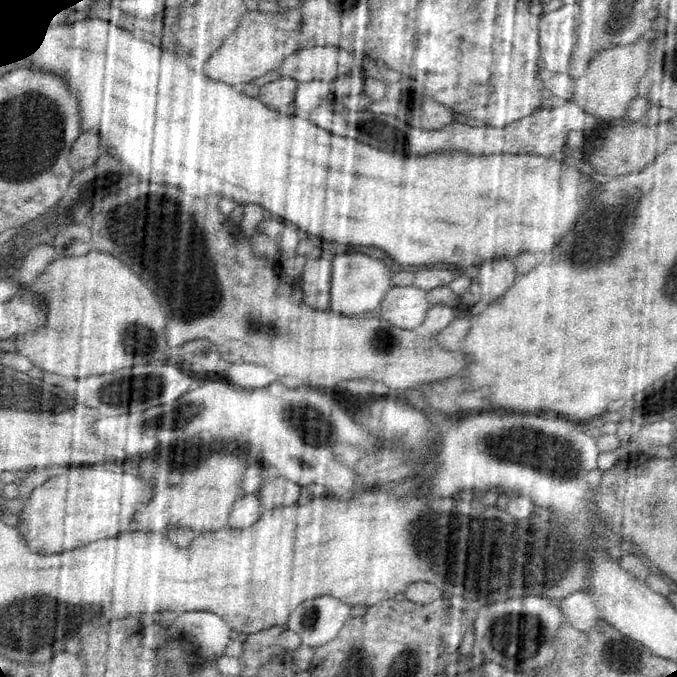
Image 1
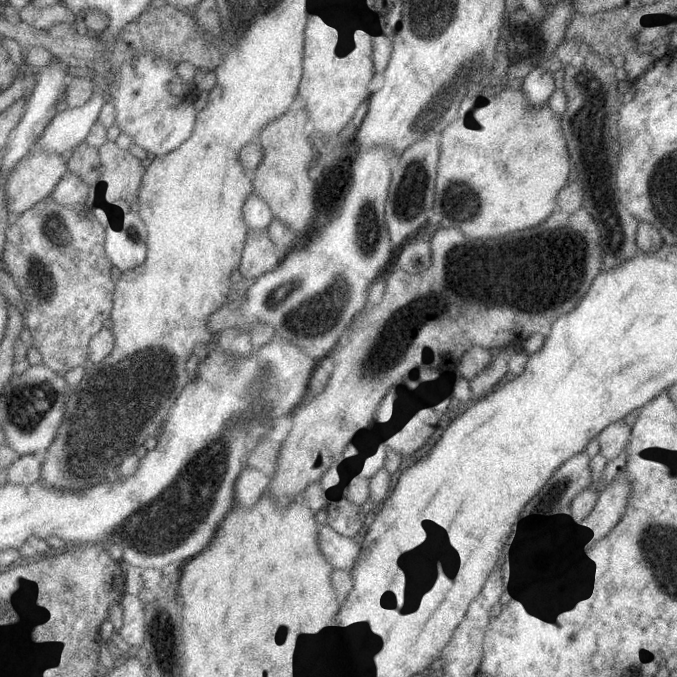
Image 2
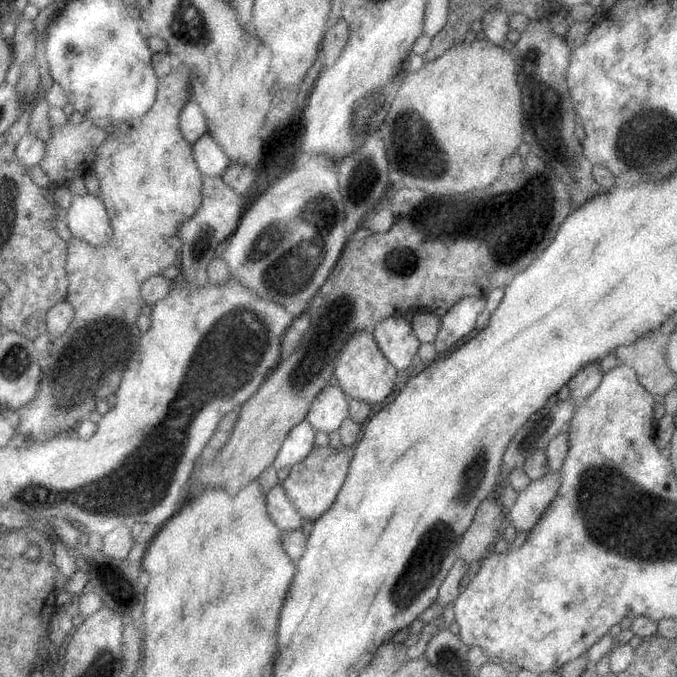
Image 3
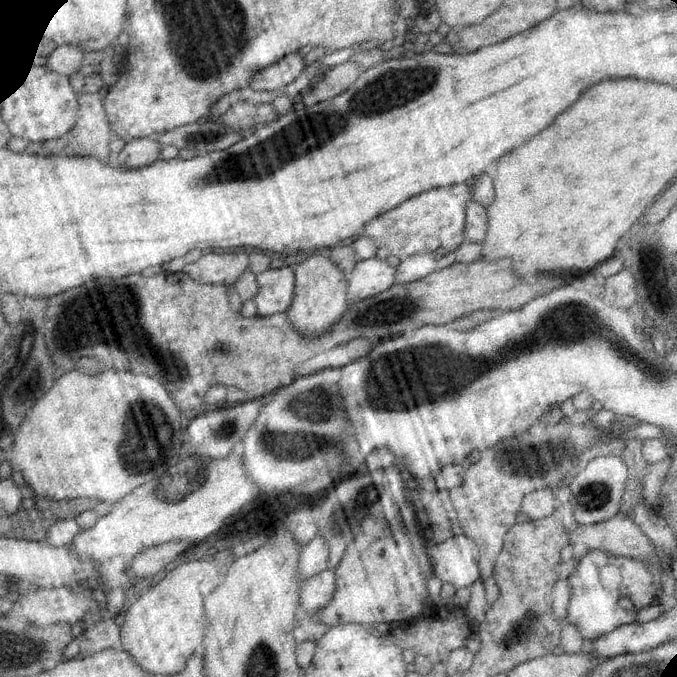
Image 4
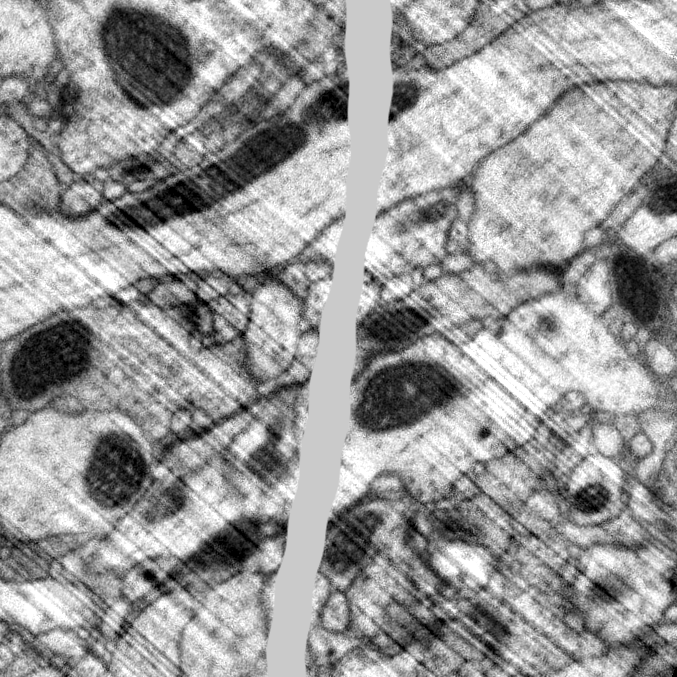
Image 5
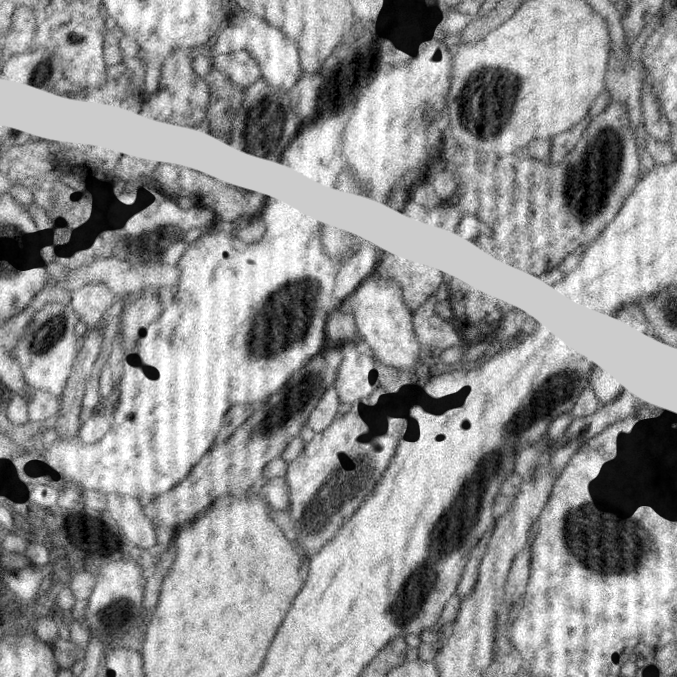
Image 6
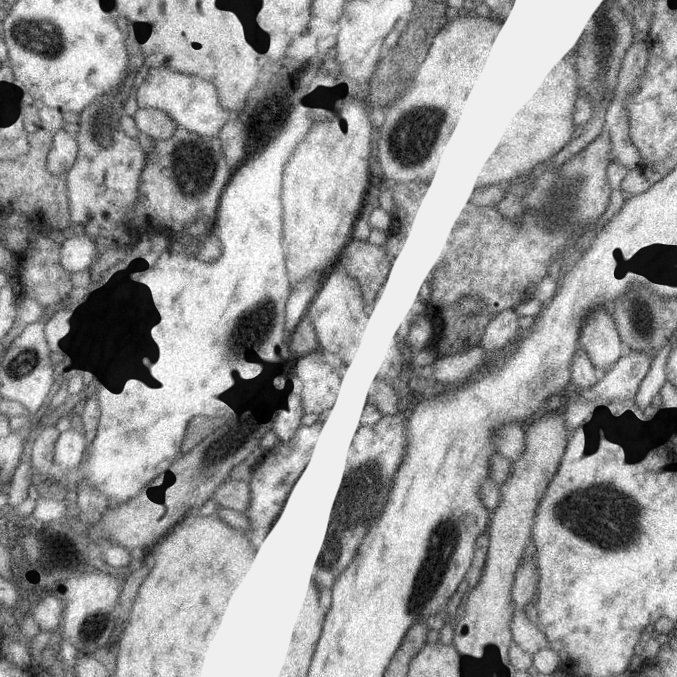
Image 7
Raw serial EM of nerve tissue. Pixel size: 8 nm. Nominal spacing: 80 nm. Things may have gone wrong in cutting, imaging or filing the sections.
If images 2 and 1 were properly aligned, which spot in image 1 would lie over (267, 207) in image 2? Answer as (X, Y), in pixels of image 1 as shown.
(225, 507)

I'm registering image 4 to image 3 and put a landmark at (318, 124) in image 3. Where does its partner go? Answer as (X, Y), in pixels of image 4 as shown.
(214, 511)

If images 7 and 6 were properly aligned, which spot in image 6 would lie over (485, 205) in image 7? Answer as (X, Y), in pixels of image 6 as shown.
(521, 164)

